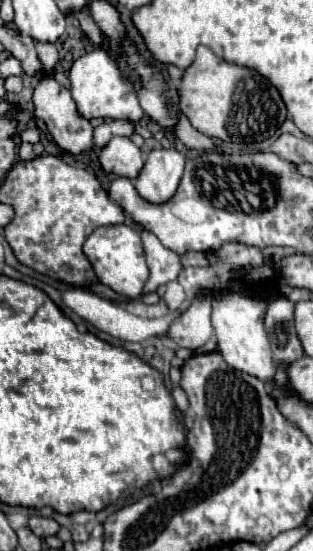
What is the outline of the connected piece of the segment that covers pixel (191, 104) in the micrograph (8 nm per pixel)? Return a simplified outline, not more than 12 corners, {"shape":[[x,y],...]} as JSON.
{"shape":[[203,45],[179,109],[203,135],[265,141],[287,117],[279,91]]}

